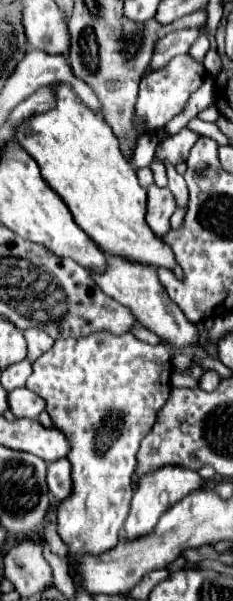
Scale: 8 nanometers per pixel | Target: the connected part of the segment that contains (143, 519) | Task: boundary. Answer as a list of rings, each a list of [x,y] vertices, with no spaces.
[[[158,467],[156,471],[152,471],[152,475],[144,475],[144,479],[140,479],[134,497],[132,497],[132,507],[130,507],[130,515],[126,519],[124,531],[128,539],[146,535],[154,529],[154,525],[158,523],[160,515],[172,507],[176,501],[180,501],[184,495],[200,489],[204,485],[202,477],[196,471],[188,471],[184,467]]]

